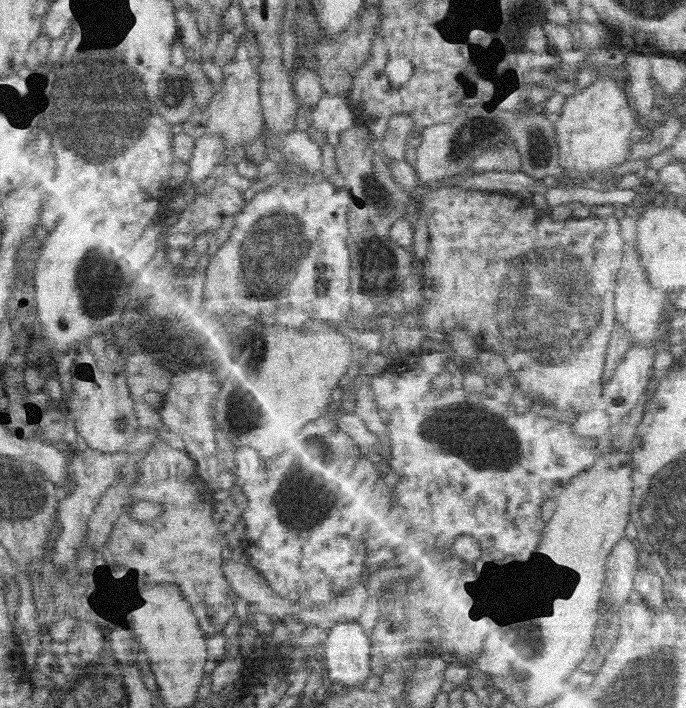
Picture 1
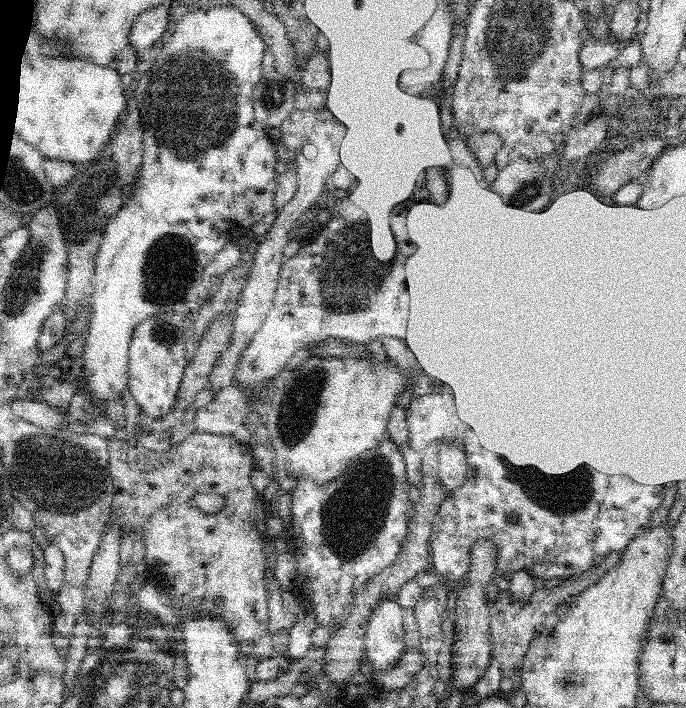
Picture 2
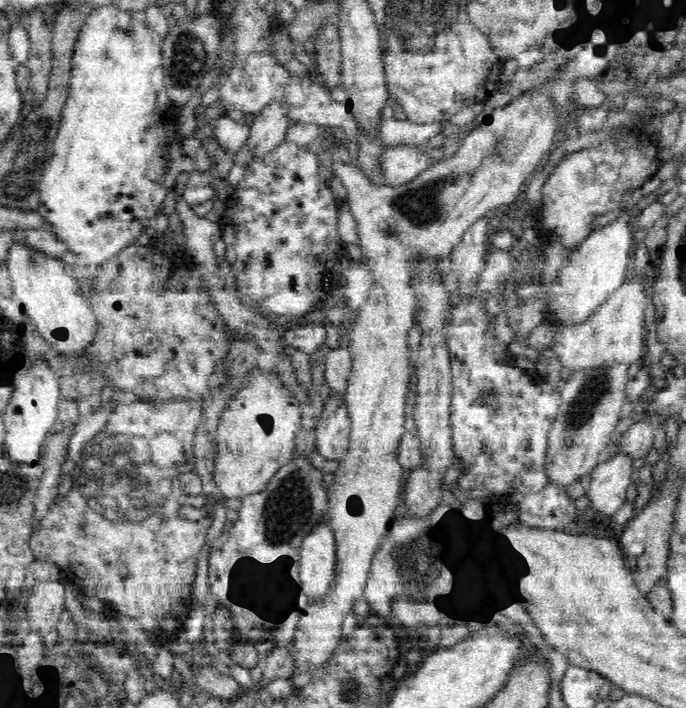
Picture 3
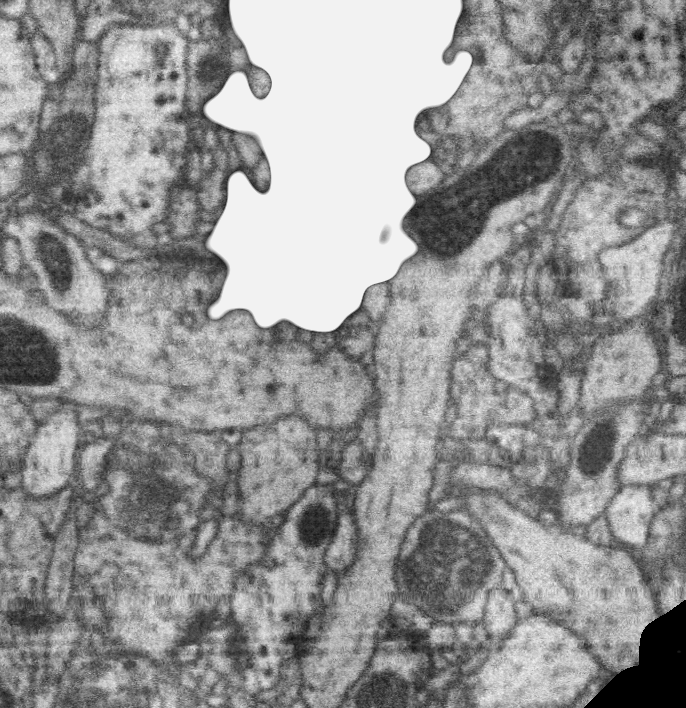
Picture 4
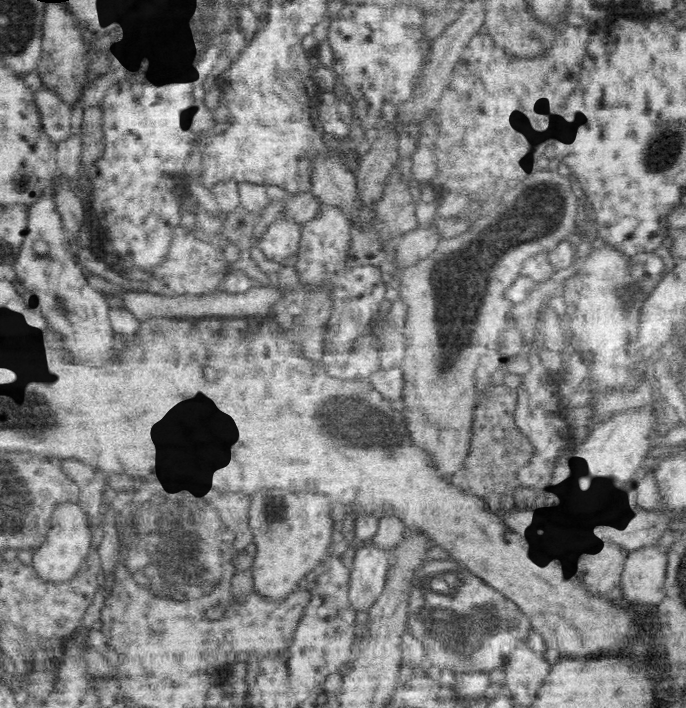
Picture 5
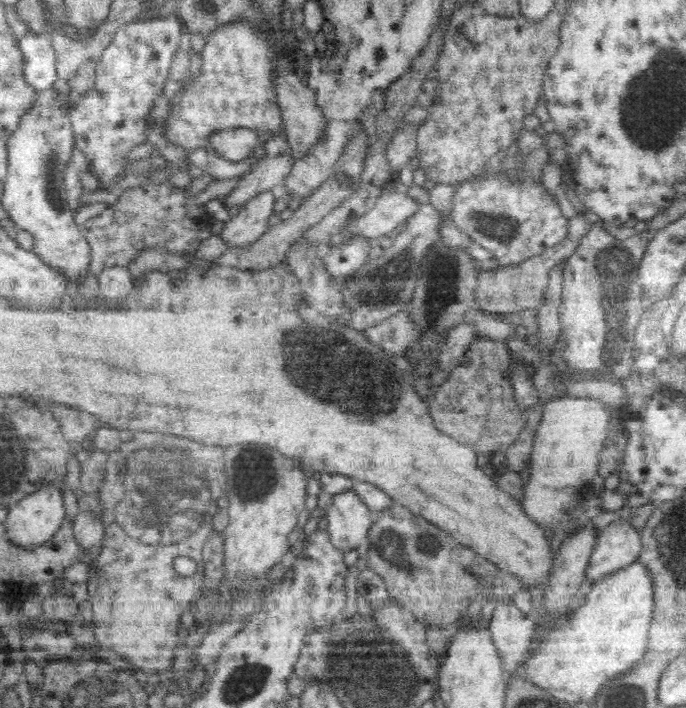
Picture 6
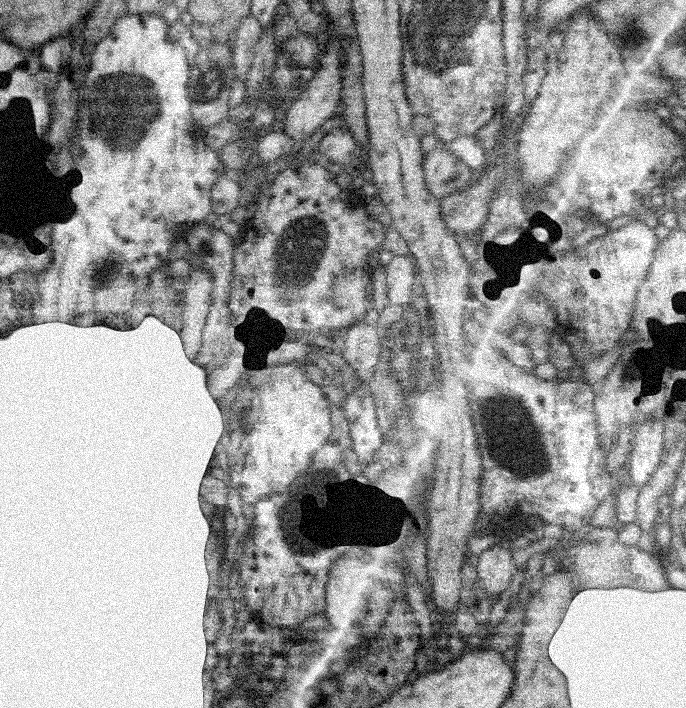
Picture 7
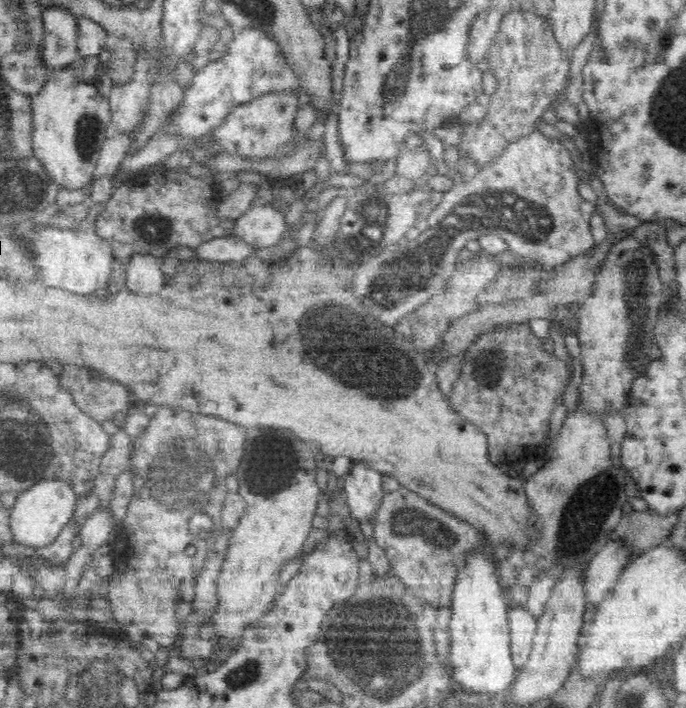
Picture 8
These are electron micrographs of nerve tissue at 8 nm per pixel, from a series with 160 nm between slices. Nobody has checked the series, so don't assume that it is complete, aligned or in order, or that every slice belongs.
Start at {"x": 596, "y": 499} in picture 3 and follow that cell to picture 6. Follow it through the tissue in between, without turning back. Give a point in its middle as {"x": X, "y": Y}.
{"x": 619, "y": 545}

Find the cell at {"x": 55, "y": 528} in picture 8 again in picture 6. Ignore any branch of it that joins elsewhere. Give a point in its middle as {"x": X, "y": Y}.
{"x": 35, "y": 520}

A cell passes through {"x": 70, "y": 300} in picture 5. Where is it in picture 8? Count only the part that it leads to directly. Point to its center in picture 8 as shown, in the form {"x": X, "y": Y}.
{"x": 72, "y": 117}

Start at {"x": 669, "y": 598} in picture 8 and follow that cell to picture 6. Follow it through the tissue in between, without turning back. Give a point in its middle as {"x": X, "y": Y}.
{"x": 609, "y": 635}

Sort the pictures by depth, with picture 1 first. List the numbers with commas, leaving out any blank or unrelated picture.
1, 2, 7, 3, 4, 5, 6, 8

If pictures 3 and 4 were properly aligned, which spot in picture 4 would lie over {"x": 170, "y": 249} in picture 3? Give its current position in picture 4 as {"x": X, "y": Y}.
{"x": 197, "y": 257}

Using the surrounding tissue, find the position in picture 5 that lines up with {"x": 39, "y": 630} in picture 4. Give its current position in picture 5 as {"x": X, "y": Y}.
{"x": 62, "y": 687}

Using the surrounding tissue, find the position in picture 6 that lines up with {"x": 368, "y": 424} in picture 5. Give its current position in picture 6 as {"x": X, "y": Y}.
{"x": 351, "y": 375}

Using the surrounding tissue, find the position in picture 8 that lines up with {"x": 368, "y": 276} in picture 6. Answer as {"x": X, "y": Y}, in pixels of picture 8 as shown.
{"x": 393, "y": 259}

